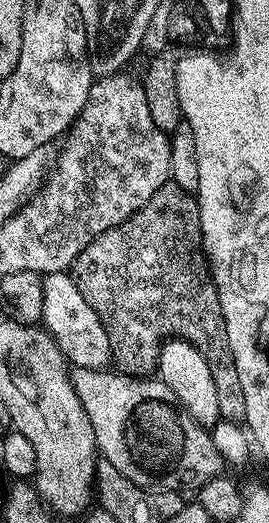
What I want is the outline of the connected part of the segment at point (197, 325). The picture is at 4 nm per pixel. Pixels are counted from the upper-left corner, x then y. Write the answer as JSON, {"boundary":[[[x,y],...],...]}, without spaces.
{"boundary":[[[172,181],[160,185],[160,189],[156,189],[156,193],[152,193],[152,197],[148,197],[148,201],[136,214],[125,219],[120,225],[116,225],[112,229],[100,233],[80,252],[74,262],[72,274],[74,276],[74,284],[80,289],[80,293],[84,293],[84,301],[88,301],[88,305],[92,305],[92,309],[96,309],[100,321],[106,326],[113,362],[115,364],[119,363],[122,366],[119,368],[125,374],[135,377],[149,376],[158,366],[158,351],[167,339],[173,337],[188,341],[193,347],[200,349],[200,353],[206,358],[208,365],[212,369],[212,377],[216,381],[216,398],[220,400],[222,419],[227,423],[245,424],[248,408],[244,401],[244,389],[240,386],[242,379],[236,373],[236,361],[232,357],[232,345],[228,345],[228,329],[226,328],[224,313],[220,305],[218,287],[214,283],[213,277],[210,276],[210,265],[207,263],[206,253],[202,249],[202,226],[200,225],[198,200],[191,192],[180,189],[180,185],[176,185]]]}

